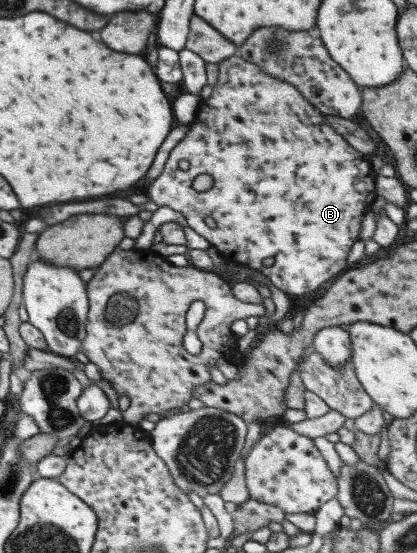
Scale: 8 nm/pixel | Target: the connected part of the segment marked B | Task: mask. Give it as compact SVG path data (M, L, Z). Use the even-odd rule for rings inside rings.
M229 56L217 65L218 78L212 86L210 97L200 99L195 119L189 125L189 129L181 138L175 138L175 143L167 149L163 169L147 187L147 198L158 207L168 206L168 208L180 212L184 216L188 228L192 228L198 236L202 236L206 242L209 242L209 246L216 248L225 262L251 267L252 270L266 276L270 283L284 294L301 295L312 292L320 284L326 282L330 276L334 276L344 268L346 254L348 254L350 246L358 240L361 218L377 197L375 174L371 169L369 156L350 147L344 138L327 125L321 112L304 100L304 97L292 85L266 75L256 64L252 64L240 56ZM180 162L186 162L188 168L181 170ZM198 174L208 174L212 177L212 185L206 191L197 192L192 189L192 180Z

